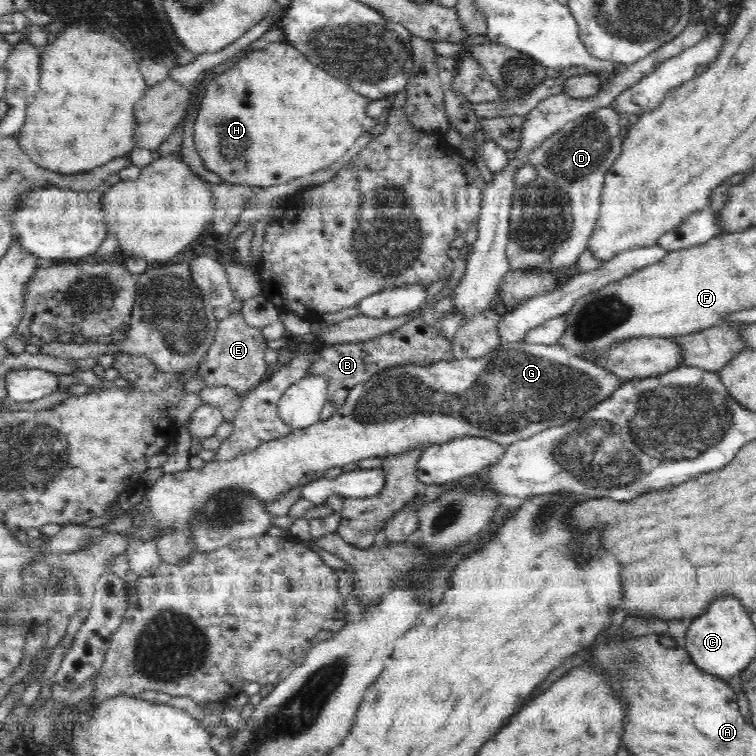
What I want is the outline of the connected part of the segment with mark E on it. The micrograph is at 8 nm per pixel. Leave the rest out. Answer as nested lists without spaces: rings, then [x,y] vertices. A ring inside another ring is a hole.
[[[239,311],[231,313],[217,325],[214,343],[210,346],[206,357],[198,366],[198,375],[206,383],[206,387],[228,386],[236,394],[244,395],[261,384],[272,367],[264,360],[268,340],[261,334],[260,329],[246,325],[243,315]]]

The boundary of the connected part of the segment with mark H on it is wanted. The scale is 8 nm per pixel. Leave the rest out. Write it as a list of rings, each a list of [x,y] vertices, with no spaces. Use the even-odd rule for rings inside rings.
[[[287,42],[254,50],[206,84],[194,125],[203,165],[223,182],[255,189],[314,174],[342,158],[359,136],[370,100],[314,66]]]

